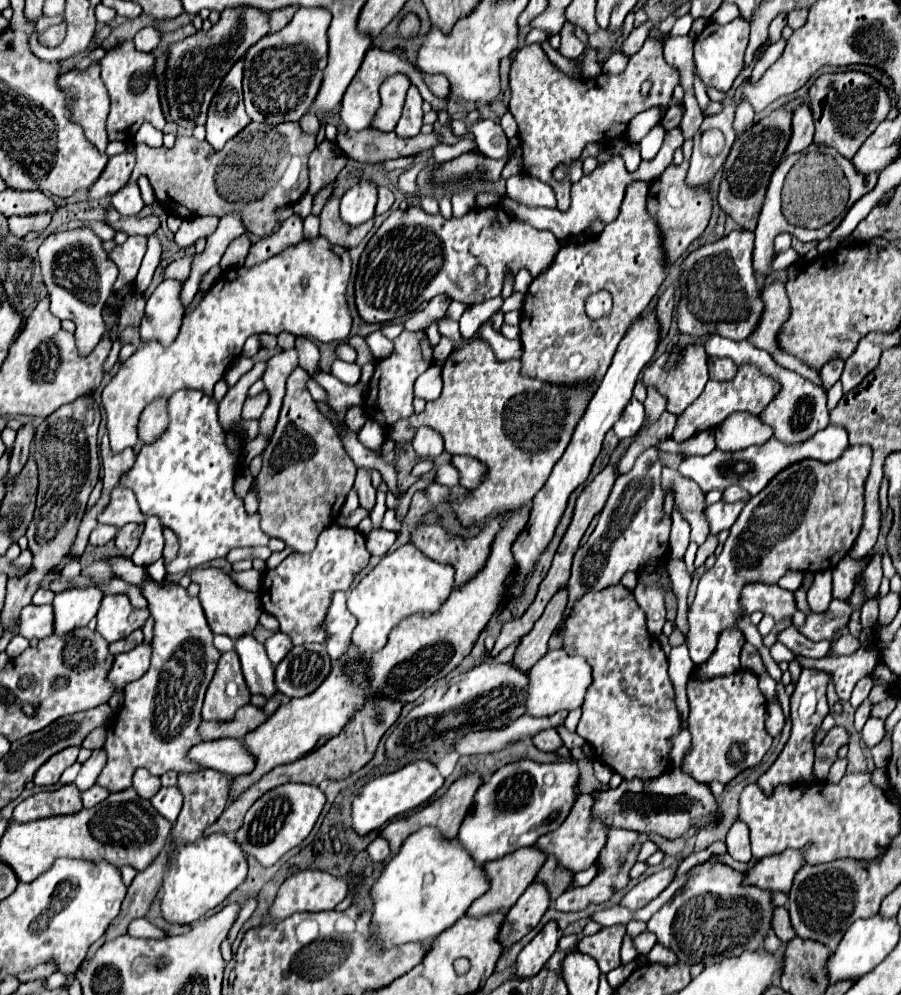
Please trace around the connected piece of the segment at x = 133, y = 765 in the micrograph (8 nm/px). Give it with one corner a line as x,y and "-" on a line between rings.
148,578
142,586
142,594
156,620
152,640
154,654
148,672
140,680
124,686
124,704
104,740
108,762
98,784
110,792
132,788
132,774
136,768
146,768
154,776
162,776
170,770
178,774
202,770
200,764
188,758
188,750
202,742
198,736
198,726
202,722
200,710
220,656
212,646
214,634
206,624
200,600
188,596
182,586
158,586

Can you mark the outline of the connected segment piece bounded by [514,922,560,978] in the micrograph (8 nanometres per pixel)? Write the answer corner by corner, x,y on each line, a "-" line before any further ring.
548,922
540,934
536,934
532,938
532,942
528,942
514,964
516,970
516,978
532,978
536,976
544,964
548,962
548,958
554,954
554,950
558,948
558,938
560,938
560,928
556,922

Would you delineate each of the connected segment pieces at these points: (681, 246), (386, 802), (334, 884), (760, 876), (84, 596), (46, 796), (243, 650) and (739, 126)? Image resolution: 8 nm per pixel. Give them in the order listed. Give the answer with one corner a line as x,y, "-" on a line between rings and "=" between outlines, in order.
682,162
680,166
668,166
664,174
650,184
648,192
648,212
660,224
668,262
678,260
680,254
706,230
712,214
710,188
690,188
686,184
686,172
688,172
688,162
=
418,760
412,764
406,764
396,772
376,776
366,786
362,786
362,790
352,800
352,830
358,836
366,836
370,832
380,830
392,818
422,806
442,784
444,784
444,778
436,770
436,766
426,760
=
304,870
304,872
298,872
284,880
284,884
280,886
280,890
268,910
268,916
270,916
270,920
278,922
278,920
284,920
296,912
334,910
346,898
346,894
348,894
348,884
344,878
336,878
322,870
=
782,852
778,856
762,858
752,868
744,872
744,886
758,886
762,890
772,892
788,892
790,884
794,880
794,874
802,866
802,860
798,860
798,852
=
90,584
86,588
68,588
54,598
56,630
54,634
66,634
74,628
86,626
98,612
104,592
=
64,784
54,792
38,792
26,800
22,800
14,808
16,822
30,822
50,816
66,816
82,810
80,790
76,784
=
246,634
234,642
236,652
240,656
242,674
246,686
252,694
262,694
266,700
274,698
276,684
274,684
274,666
270,664
264,646
256,642
252,634
=
748,102
738,104
738,108
736,108
736,120
734,120
734,128
736,128
736,132
744,130
744,128
752,122
752,118
754,118
754,110
752,110
752,106
750,106

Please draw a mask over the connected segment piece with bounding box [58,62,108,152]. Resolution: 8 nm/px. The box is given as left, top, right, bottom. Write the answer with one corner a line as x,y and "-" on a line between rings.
94,62
84,72
72,70
72,72
58,76
58,88
72,98
72,106
70,106
72,122
82,126
86,140
92,142
98,148
98,152
104,152
106,144
108,144
108,136
106,136
106,128
104,128
106,116
108,116
108,92
100,80
100,64

